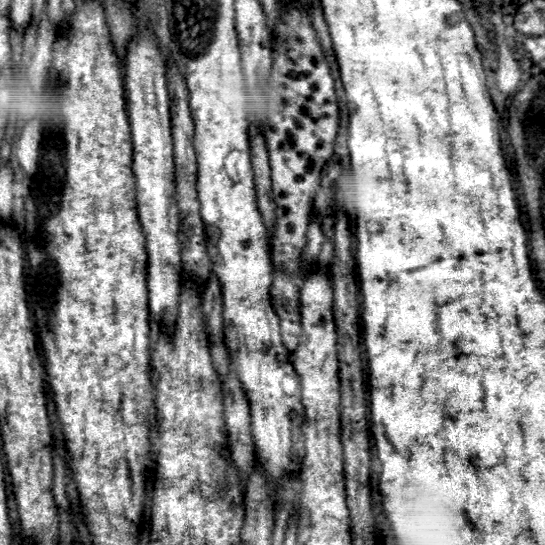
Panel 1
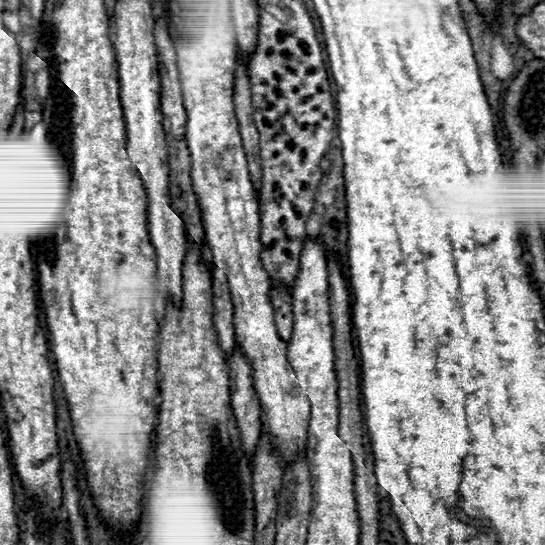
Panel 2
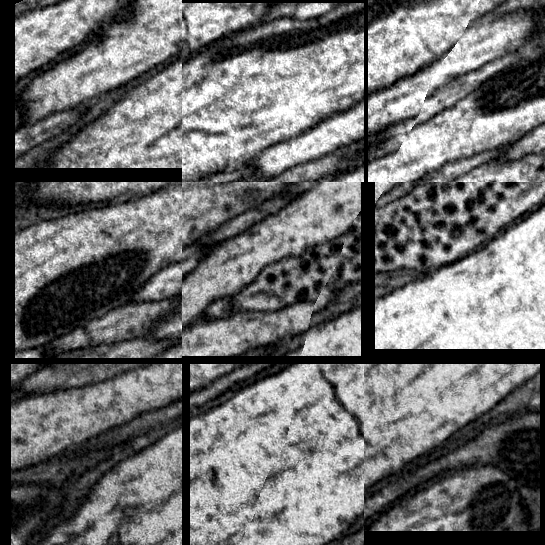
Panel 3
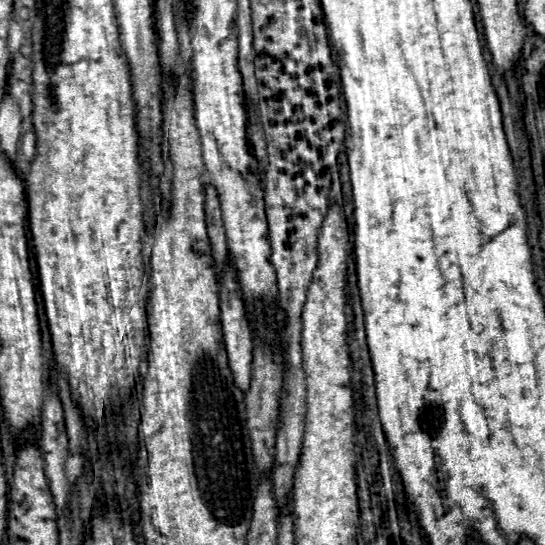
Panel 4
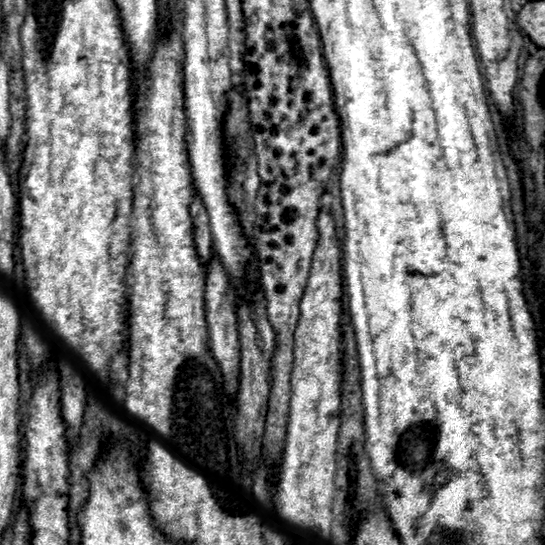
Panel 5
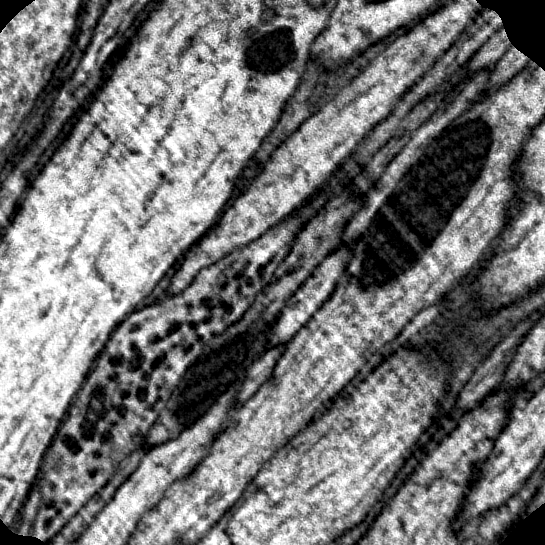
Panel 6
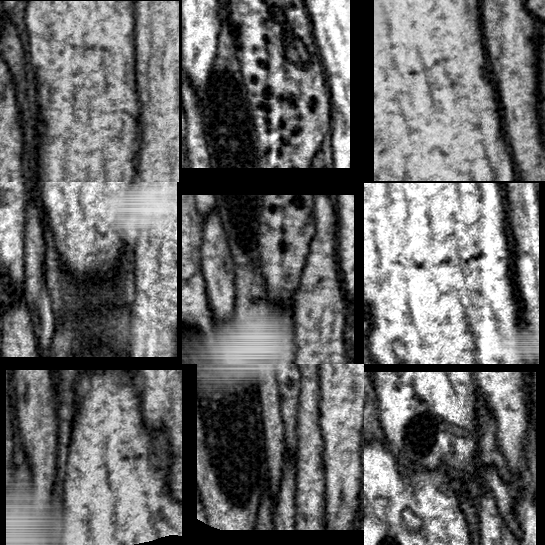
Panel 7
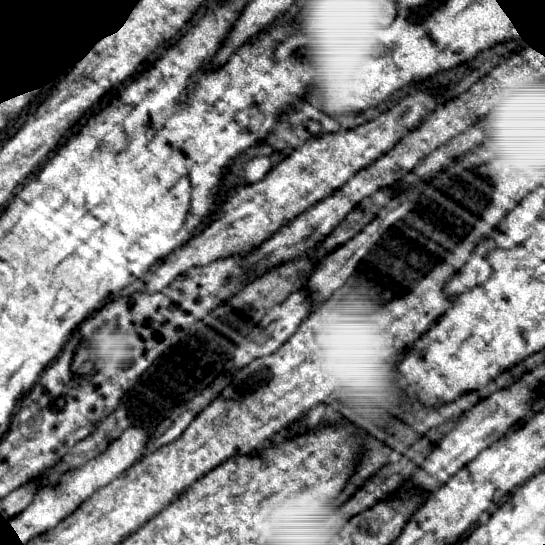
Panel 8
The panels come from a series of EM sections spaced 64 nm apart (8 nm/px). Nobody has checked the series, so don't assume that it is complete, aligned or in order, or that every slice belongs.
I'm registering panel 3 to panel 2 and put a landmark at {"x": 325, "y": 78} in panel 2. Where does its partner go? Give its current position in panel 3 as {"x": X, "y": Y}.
{"x": 485, "y": 238}

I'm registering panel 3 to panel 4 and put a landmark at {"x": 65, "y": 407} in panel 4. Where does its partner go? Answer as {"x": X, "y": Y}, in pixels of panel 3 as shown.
{"x": 95, "y": 119}

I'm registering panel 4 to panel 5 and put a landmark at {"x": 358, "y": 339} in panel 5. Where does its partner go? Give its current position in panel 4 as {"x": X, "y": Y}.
{"x": 367, "y": 319}

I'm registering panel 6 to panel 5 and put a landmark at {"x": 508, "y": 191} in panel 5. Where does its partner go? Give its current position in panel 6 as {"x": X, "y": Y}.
{"x": 41, "y": 166}

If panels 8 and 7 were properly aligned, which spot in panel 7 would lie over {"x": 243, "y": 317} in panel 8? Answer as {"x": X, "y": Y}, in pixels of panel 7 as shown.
{"x": 243, "y": 236}

